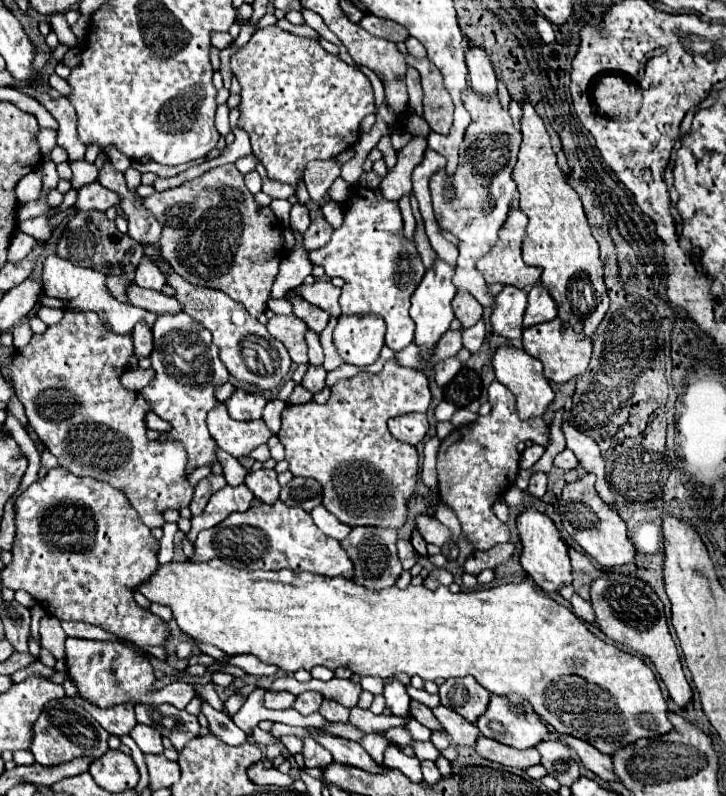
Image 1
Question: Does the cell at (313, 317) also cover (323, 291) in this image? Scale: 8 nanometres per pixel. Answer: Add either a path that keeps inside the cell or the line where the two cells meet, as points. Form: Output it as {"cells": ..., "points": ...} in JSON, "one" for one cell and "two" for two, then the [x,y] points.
{"cells":"two","points":[[296,289],[297,294],[300,294],[304,301],[313,304],[313,306],[318,306],[321,310],[325,310],[327,314],[330,314],[330,317]]}

